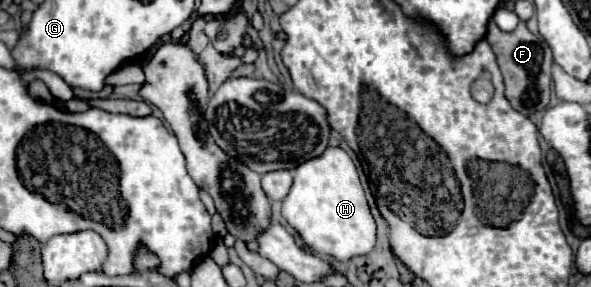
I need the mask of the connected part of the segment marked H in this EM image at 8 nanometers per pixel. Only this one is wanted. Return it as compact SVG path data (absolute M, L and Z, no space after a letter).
M328 146L318 158L310 158L310 162L294 168L294 184L282 202L282 216L298 230L306 246L342 262L368 254L376 242L376 222L370 214L356 166L340 146Z

